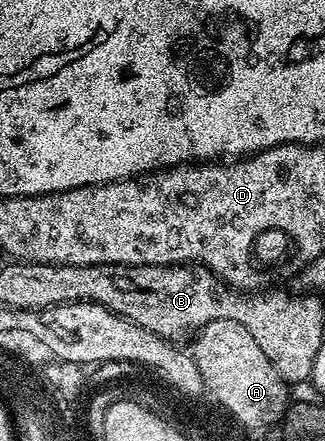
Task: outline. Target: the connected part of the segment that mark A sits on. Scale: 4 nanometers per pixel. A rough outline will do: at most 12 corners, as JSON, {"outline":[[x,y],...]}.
{"outline":[[211,321],[191,354],[238,419],[273,425],[282,383],[239,321]]}

